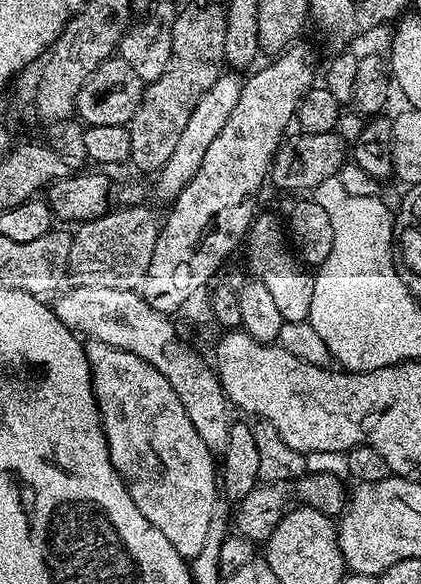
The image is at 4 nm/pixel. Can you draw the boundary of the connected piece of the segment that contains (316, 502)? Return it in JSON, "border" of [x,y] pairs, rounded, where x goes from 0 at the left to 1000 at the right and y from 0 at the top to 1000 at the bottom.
{"border":[[[732,810],[710,820],[656,827],[618,825],[615,832],[603,834],[580,854],[565,856],[553,875],[556,908],[584,923],[629,926],[644,918],[656,899],[670,892],[679,875],[703,865],[741,868],[789,885],[812,884],[829,853],[827,842],[822,839],[815,842],[815,825],[808,815],[781,810],[753,810],[751,813]]]}

